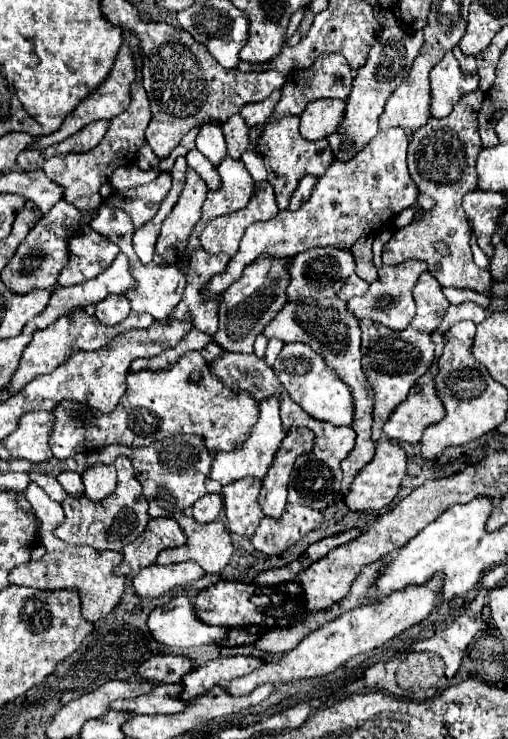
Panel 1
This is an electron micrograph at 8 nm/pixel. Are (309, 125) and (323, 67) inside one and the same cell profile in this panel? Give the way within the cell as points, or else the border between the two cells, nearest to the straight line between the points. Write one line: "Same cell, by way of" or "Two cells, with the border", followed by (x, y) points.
Two cells, with the border (298, 118), (302, 115), (302, 112), (304, 112), (306, 104), (309, 104), (314, 100), (342, 99), (347, 101)

